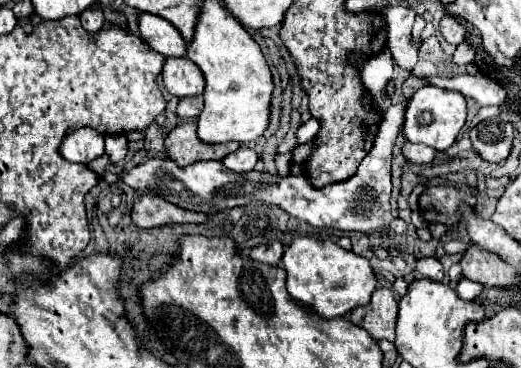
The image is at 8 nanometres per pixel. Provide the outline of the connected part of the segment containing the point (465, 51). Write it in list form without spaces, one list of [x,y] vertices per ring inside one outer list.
[[[467,42],[459,44],[457,50],[455,50],[455,54],[453,54],[453,62],[459,64],[459,66],[473,62],[473,58],[475,58],[475,52],[473,52],[473,48],[471,48]]]

